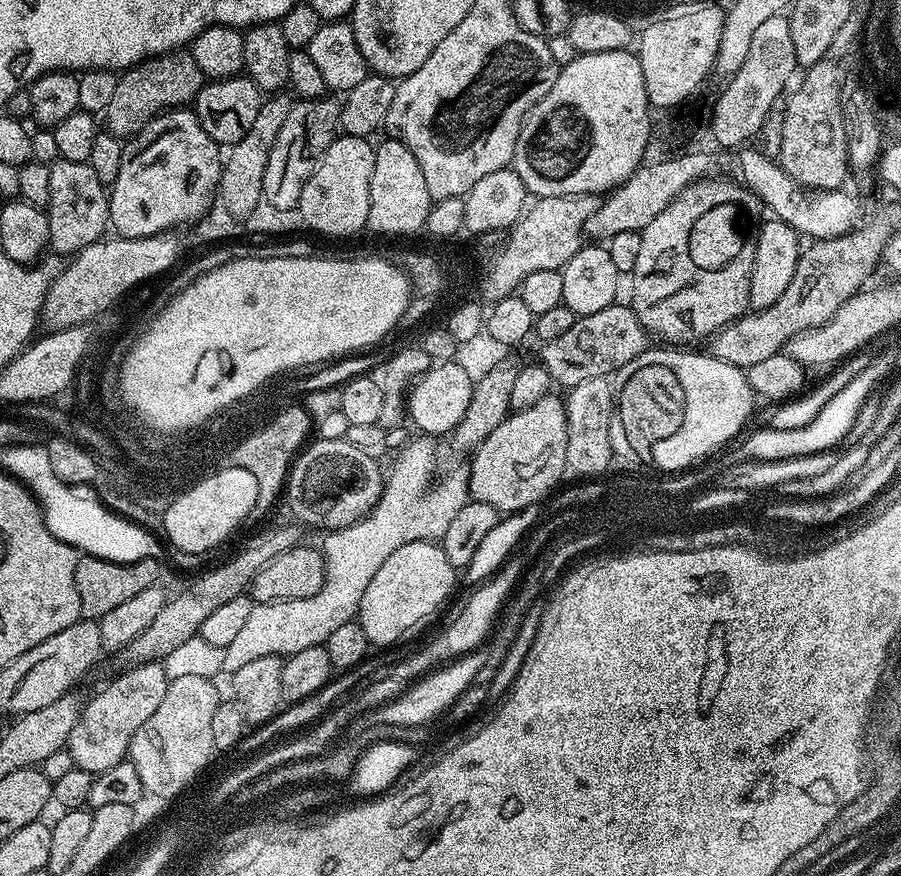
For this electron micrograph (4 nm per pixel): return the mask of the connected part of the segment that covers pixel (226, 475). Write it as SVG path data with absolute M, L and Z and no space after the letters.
M221 468L209 472L203 479L197 480L191 486L176 495L169 503L162 515L164 521L164 532L173 549L178 551L189 551L190 554L208 554L211 548L216 548L244 519L252 516L252 511L258 498L258 482L250 470L241 468Z

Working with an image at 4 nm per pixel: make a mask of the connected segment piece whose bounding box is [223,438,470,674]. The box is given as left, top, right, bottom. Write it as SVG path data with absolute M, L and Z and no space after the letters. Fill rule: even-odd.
M416 438L409 439L408 443L405 444L403 448L399 449L397 456L400 457L393 462L392 473L390 471L387 473L384 493L381 494L380 501L376 504L375 508L358 522L354 522L345 528L333 528L325 535L328 537L325 538L324 544L322 543L322 551L324 553L324 585L318 590L318 594L314 594L310 598L298 598L290 602L274 602L273 604L253 603L250 614L247 615L247 621L244 623L243 627L240 627L239 633L235 635L235 639L231 640L230 644L223 649L225 652L223 671L225 673L231 674L236 672L242 666L247 666L249 662L254 662L254 658L258 658L259 656L279 656L281 658L287 658L293 656L298 650L306 650L310 646L323 644L324 641L330 638L330 634L334 630L338 630L338 626L346 626L357 619L360 611L360 603L362 602L362 594L366 594L366 586L370 586L370 578L374 578L374 574L378 574L378 566L382 566L382 562L386 562L386 558L390 558L390 554L394 554L394 550L398 550L398 546L402 546L406 542L414 542L415 540L430 540L436 542L444 537L446 534L446 526L450 526L454 514L458 514L458 510L462 510L462 506L468 503L470 499L468 495L468 473L464 470L461 470L461 472L448 472L433 488L428 488L428 479L431 478L432 471L436 468L436 448L428 441L431 439L420 439L424 440L416 440Z

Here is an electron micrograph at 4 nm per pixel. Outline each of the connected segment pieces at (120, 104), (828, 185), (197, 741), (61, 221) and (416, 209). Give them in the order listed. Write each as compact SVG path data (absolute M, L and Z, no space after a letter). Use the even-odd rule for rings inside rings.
M188 50L152 56L132 68L123 69L119 73L119 78L120 81L110 98L110 106L106 113L108 119L106 128L113 136L121 138L135 136L156 116L181 106L191 105L206 83L204 72L198 70L198 62L194 62L191 51Z
M832 58L819 60L799 77L800 85L787 97L786 120L783 123L782 150L778 162L804 188L836 190L850 175L845 127L839 92L842 72Z
M197 675L169 680L166 695L162 702L158 702L158 710L138 726L138 734L134 734L128 747L128 756L134 762L145 789L153 797L172 796L182 791L214 755L210 730L214 710L222 702L214 684L211 679Z
M55 161L50 167L50 202L46 206L48 248L63 258L71 258L86 246L100 241L110 228L108 194L109 189L88 162Z
M387 138L375 145L374 178L370 178L370 214L367 231L381 232L384 236L412 236L425 231L424 223L433 206L430 190L426 190L426 178L418 158L399 138Z

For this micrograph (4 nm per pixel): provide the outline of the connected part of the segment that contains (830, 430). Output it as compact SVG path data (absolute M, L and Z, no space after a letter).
M876 367L868 368L867 371L862 371L862 374L848 378L850 380L846 381L829 400L827 398L823 401L813 420L804 426L790 430L778 430L760 426L757 427L757 432L750 433L751 431L749 431L735 445L737 448L732 452L731 463L746 463L748 460L774 462L775 460L798 458L799 456L814 454L818 451L835 449L838 445L836 443L848 431L853 431L859 408L873 395L872 376L876 376Z

